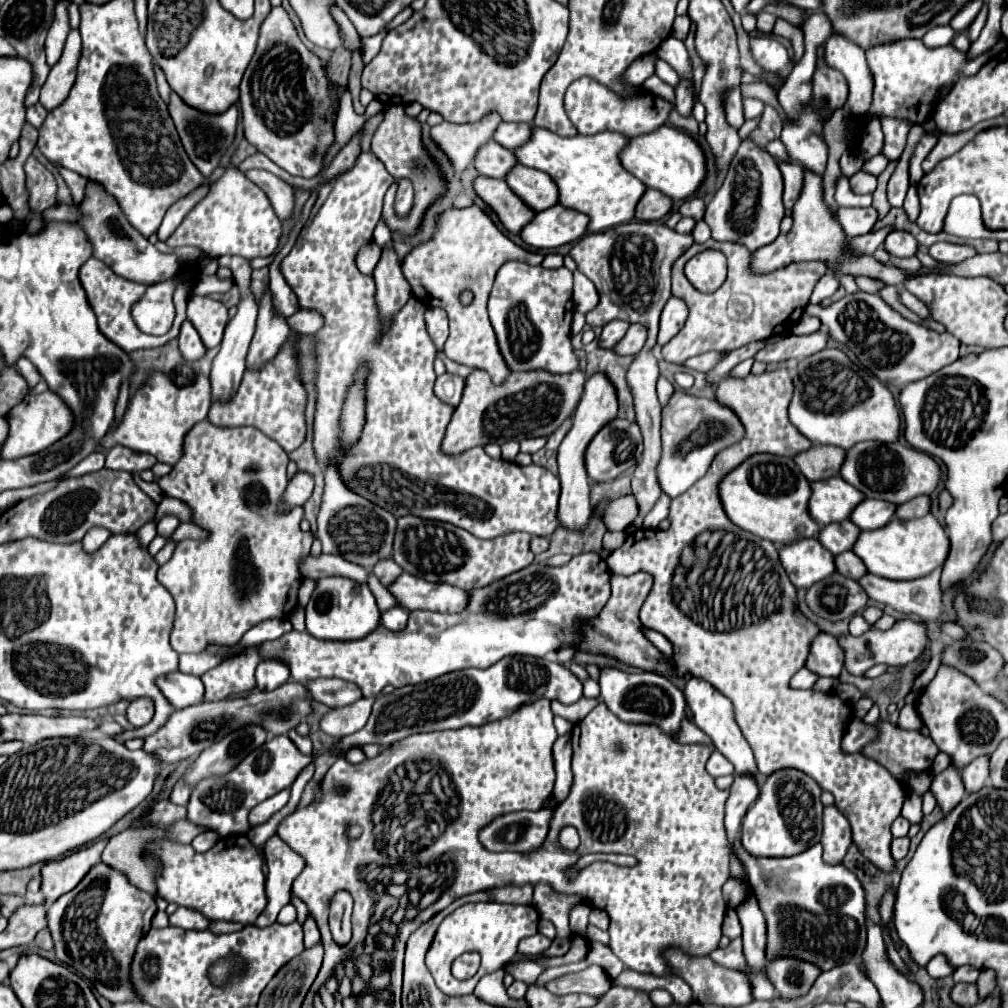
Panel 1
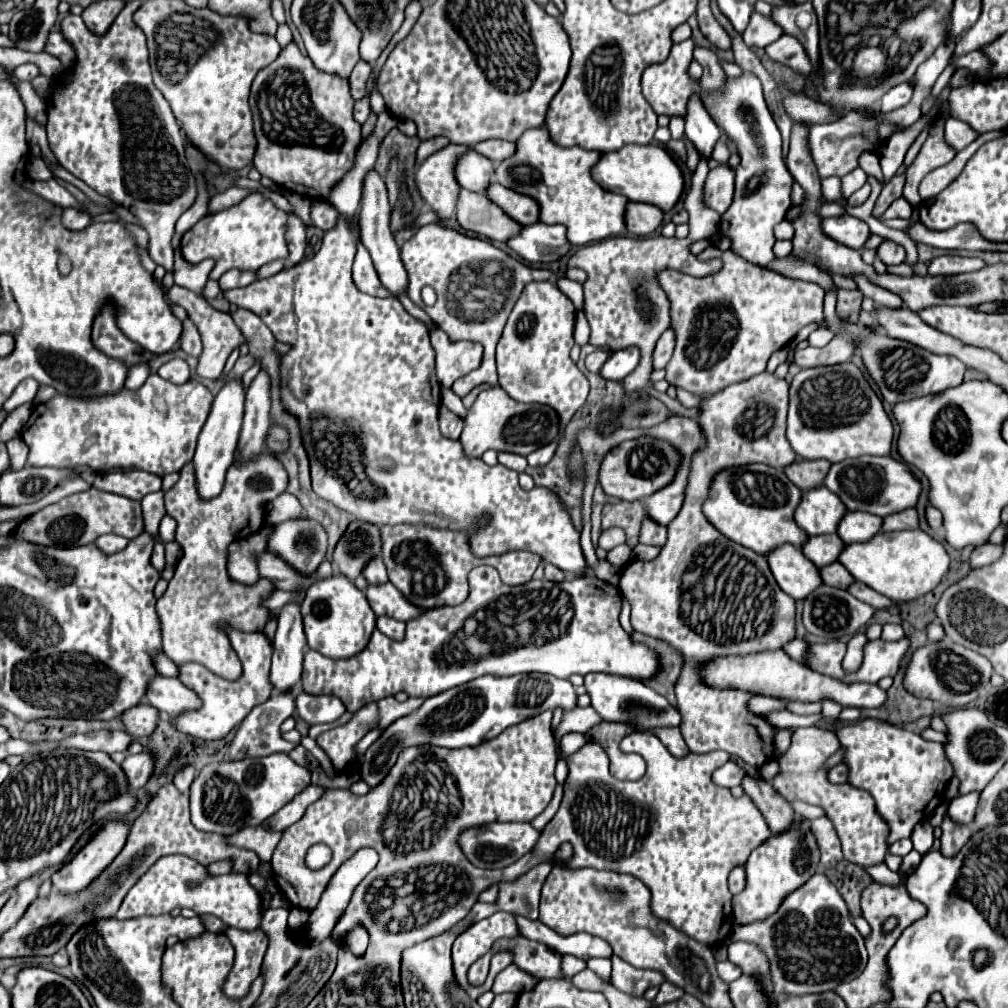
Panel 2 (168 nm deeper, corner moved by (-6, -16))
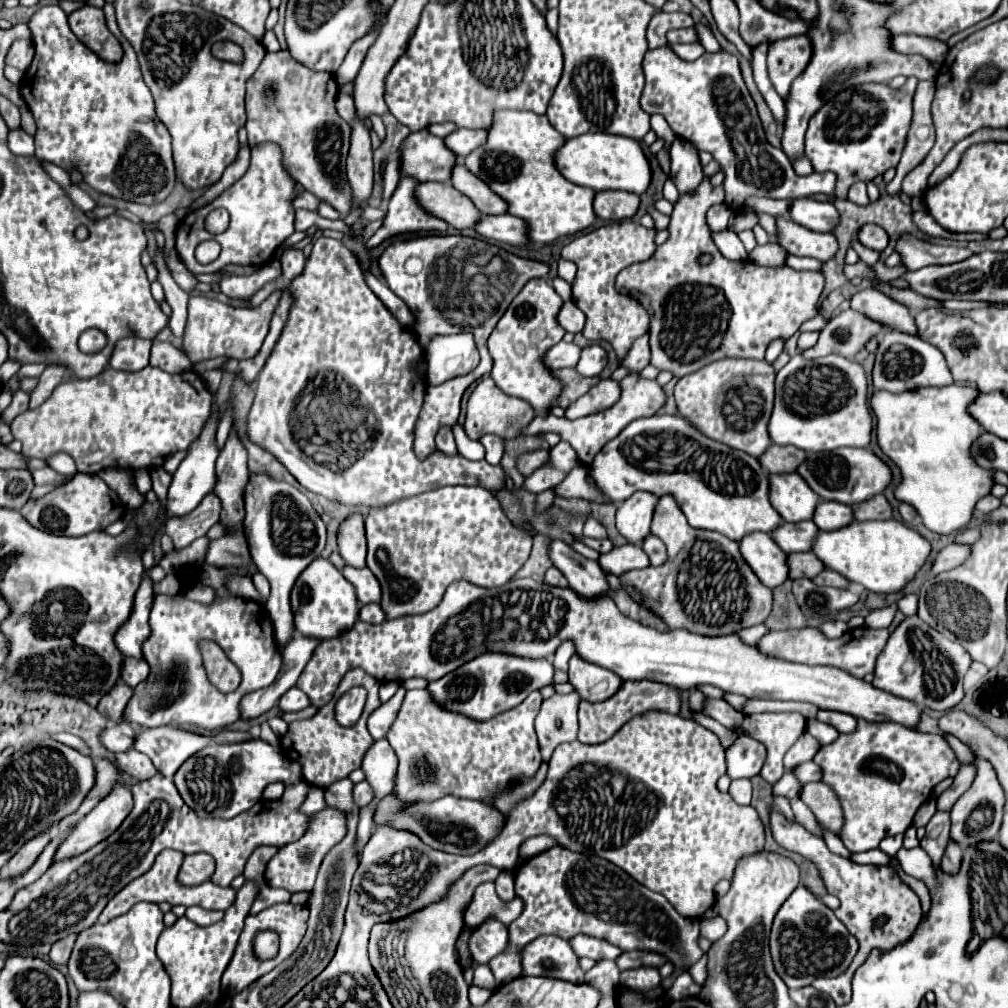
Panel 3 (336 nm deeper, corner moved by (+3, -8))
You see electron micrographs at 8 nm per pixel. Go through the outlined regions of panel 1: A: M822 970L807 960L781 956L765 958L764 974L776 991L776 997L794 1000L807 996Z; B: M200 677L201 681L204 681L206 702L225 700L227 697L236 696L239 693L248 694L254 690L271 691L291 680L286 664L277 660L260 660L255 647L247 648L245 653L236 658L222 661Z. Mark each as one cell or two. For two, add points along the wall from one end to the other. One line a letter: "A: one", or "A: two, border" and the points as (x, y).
A: one
B: two, border (260, 660), (255, 669), (256, 689)

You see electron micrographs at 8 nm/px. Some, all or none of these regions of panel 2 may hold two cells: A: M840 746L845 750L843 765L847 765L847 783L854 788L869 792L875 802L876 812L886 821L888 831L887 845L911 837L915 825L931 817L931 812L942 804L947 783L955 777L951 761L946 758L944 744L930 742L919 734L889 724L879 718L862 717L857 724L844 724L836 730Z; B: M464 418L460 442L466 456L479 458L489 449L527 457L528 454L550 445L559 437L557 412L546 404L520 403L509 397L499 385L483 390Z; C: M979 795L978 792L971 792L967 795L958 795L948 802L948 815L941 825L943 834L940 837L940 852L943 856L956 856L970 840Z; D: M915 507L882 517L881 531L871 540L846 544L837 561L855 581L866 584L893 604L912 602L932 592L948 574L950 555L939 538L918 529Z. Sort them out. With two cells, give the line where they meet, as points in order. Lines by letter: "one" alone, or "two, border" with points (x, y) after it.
A: one
B: one
C: two, border (948, 814), (948, 817), (955, 823), (972, 826)
D: two, border (917, 529), (899, 530), (881, 531)

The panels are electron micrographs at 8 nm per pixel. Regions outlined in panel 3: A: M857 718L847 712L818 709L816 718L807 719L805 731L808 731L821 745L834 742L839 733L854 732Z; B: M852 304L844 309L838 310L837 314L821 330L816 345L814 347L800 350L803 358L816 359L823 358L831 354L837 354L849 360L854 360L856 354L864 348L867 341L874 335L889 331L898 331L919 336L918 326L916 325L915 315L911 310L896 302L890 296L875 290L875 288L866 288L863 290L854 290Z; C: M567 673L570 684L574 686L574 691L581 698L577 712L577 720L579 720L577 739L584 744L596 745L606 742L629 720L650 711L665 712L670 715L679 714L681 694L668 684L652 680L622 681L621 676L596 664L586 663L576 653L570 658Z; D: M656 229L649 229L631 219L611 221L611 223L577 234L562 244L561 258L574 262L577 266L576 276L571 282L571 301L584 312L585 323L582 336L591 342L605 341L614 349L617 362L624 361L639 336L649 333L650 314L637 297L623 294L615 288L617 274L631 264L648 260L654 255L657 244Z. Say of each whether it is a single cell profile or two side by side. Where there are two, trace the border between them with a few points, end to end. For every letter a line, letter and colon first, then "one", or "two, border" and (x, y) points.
A: two, border (815, 718), (829, 723), (838, 733)
B: two, border (848, 307), (862, 313), (873, 321), (877, 321), (887, 331)
C: two, border (625, 681), (614, 695), (601, 702), (591, 703), (585, 699), (581, 700)
D: one

